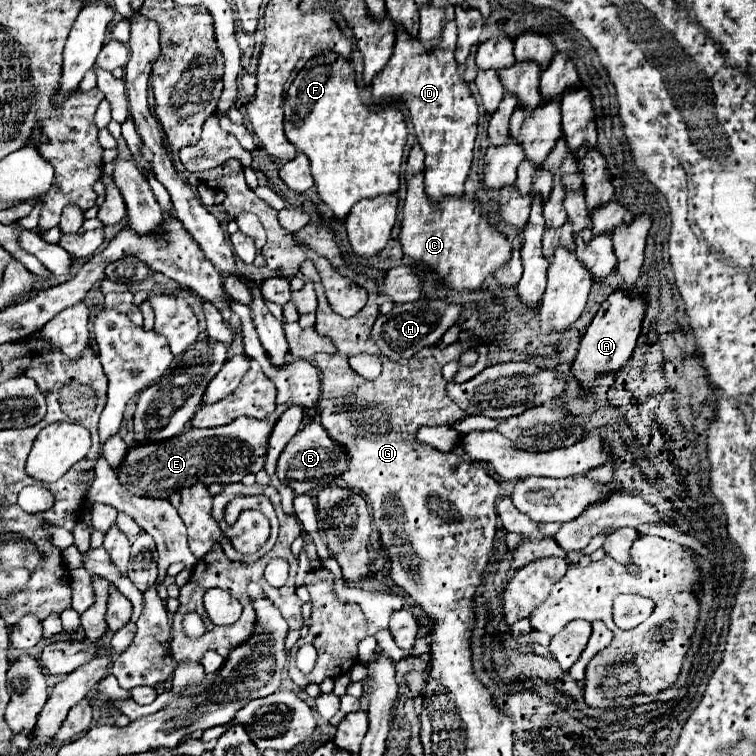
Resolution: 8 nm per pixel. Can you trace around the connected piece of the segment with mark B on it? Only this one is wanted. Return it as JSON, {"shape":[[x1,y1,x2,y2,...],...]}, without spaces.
{"shape":[[308,418,304,428,288,442,278,460,278,476,284,484,288,484,296,494,306,494,314,490,322,490,340,478,342,470,346,470,348,456,344,454,344,446,334,438,328,438,328,430,322,426,320,418]]}

